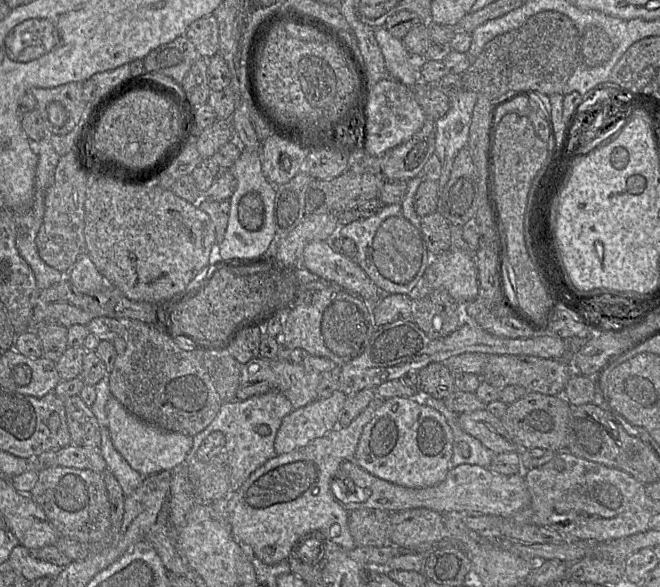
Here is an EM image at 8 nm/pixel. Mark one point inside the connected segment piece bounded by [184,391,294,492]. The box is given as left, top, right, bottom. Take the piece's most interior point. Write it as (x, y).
(238, 420)

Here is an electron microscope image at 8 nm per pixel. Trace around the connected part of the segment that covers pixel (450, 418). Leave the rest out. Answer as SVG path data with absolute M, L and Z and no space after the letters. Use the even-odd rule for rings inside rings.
M425 396L421 398L426 405L439 411L446 419L453 432L453 454L449 470L461 464L478 465L490 469L496 453L485 447L478 439L466 433L458 423L459 414L449 410L444 400Z

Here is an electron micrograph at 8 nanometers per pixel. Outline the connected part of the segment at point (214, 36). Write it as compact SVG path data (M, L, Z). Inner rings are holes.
M214 15L193 22L185 36L193 43L199 56L211 58L219 53L219 27Z

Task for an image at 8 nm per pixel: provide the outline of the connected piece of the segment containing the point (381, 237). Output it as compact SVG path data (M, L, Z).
M421 175L408 180L407 191L401 202L384 205L377 214L341 226L336 233L336 236L354 241L358 250L355 262L383 295L412 296L430 264L430 252L422 231L421 217L414 208L415 195L422 181Z

